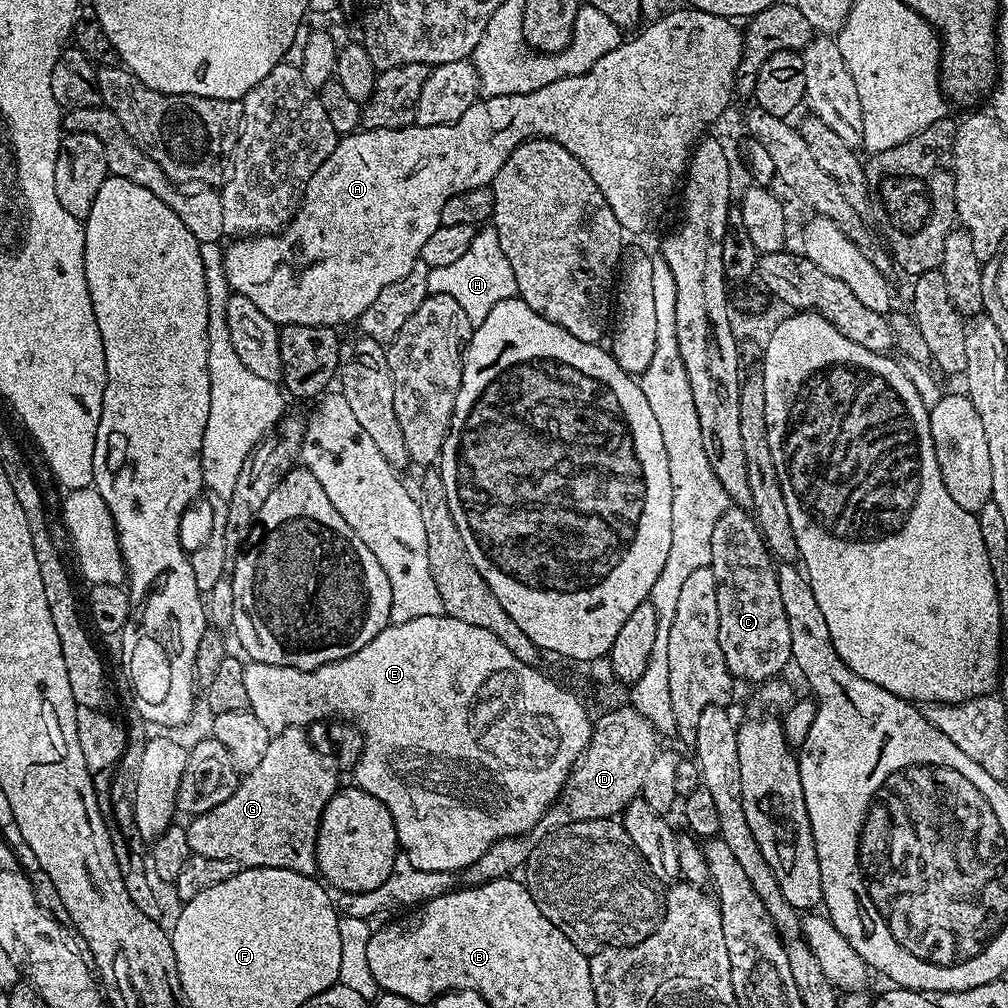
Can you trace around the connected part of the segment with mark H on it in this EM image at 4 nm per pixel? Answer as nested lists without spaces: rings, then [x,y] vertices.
[[[491,226],[476,228],[474,238],[466,250],[450,266],[438,266],[428,270],[428,291],[438,294],[450,294],[462,310],[466,310],[466,318],[470,318],[473,326],[480,324],[498,306],[498,302],[511,300],[517,295],[514,282],[514,270],[510,270],[510,262],[506,254],[502,254],[502,242],[498,242],[498,234]]]

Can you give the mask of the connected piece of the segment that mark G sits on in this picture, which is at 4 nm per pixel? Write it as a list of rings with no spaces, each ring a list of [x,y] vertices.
[[[287,728],[273,735],[262,762],[241,779],[239,786],[222,802],[201,816],[193,816],[186,827],[192,855],[202,858],[230,858],[245,868],[285,868],[316,876],[316,843],[324,807],[338,790],[337,769],[308,740],[304,728]]]

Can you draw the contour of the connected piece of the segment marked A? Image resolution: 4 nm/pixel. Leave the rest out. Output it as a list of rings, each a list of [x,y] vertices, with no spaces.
[[[691,6],[680,8],[676,12],[665,12],[657,15],[657,20],[653,24],[645,23],[643,27],[635,33],[633,40],[625,39],[610,54],[602,54],[594,66],[586,74],[577,76],[567,76],[558,78],[550,82],[550,86],[542,86],[538,90],[530,90],[526,94],[506,94],[505,96],[484,96],[477,99],[476,103],[458,118],[458,122],[453,124],[443,124],[442,126],[409,126],[407,128],[364,128],[355,132],[347,133],[343,138],[337,139],[336,149],[318,166],[318,170],[312,175],[312,183],[304,192],[304,199],[300,201],[299,208],[296,209],[295,216],[292,217],[292,223],[287,228],[267,236],[249,236],[247,238],[236,238],[231,241],[232,245],[224,248],[224,269],[226,278],[231,286],[233,293],[238,296],[250,298],[270,322],[277,326],[285,324],[297,324],[298,326],[318,326],[319,328],[331,328],[359,321],[360,316],[398,278],[406,278],[410,270],[420,260],[420,251],[422,246],[426,246],[426,238],[434,234],[434,230],[440,228],[442,218],[442,206],[446,206],[446,198],[454,198],[454,194],[462,194],[462,190],[474,190],[475,188],[486,188],[491,185],[492,179],[502,170],[506,158],[519,144],[525,144],[527,140],[533,138],[543,138],[545,140],[556,140],[594,178],[598,185],[598,190],[602,190],[602,198],[610,202],[610,210],[614,210],[614,218],[618,218],[620,227],[625,233],[640,232],[660,211],[664,208],[664,203],[672,196],[672,191],[681,187],[682,181],[688,170],[688,158],[694,145],[705,135],[706,129],[712,126],[718,116],[727,110],[733,103],[734,89],[736,87],[736,71],[742,58],[744,49],[744,34],[738,27],[735,28],[733,21],[727,16],[710,14],[703,12]]]

